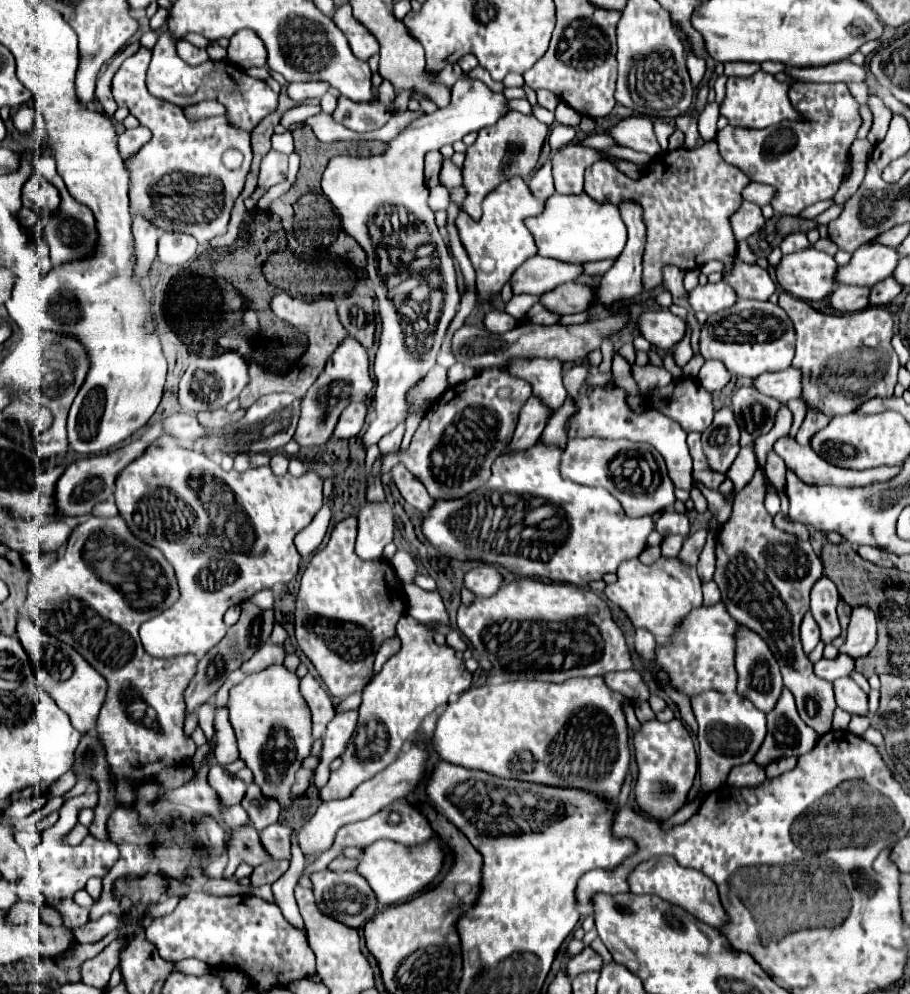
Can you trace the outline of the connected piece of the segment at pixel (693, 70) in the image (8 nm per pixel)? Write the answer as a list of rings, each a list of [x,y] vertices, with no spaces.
[[[686,55],[688,59],[688,72],[694,87],[698,87],[706,72],[706,61],[694,59],[694,55]]]

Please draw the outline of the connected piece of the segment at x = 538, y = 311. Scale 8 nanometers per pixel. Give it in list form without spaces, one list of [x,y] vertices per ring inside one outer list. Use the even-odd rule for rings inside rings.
[[[536,303],[536,305],[528,311],[526,321],[530,321],[530,323],[538,323],[538,325],[554,325],[554,323],[560,321],[560,315],[548,311],[542,303]]]

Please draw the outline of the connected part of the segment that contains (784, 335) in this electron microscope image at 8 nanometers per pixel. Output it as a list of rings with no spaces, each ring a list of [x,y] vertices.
[[[738,301],[728,317],[714,321],[714,317],[702,327],[700,333],[700,353],[704,359],[718,359],[726,365],[732,375],[754,379],[764,371],[782,371],[790,367],[794,359],[796,333],[790,317],[780,305],[770,301]]]

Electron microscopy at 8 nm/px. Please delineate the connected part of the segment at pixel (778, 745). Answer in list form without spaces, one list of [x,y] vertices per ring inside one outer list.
[[[788,689],[782,691],[782,699],[776,703],[774,711],[766,715],[768,735],[754,757],[754,763],[760,767],[770,765],[772,761],[788,755],[804,755],[818,741],[818,733],[810,729],[798,715],[794,697]]]

